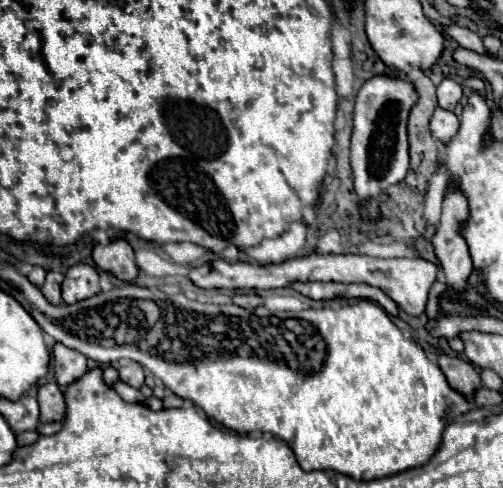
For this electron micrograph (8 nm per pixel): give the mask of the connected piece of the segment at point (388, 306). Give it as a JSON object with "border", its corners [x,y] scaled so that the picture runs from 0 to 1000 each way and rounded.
{"border":[[[640,578],[640,582],[577,582],[577,590],[620,615],[652,615],[652,611],[724,611],[751,619],[775,648],[791,648],[791,627],[775,615],[755,590],[732,582],[672,582],[672,578]]]}

